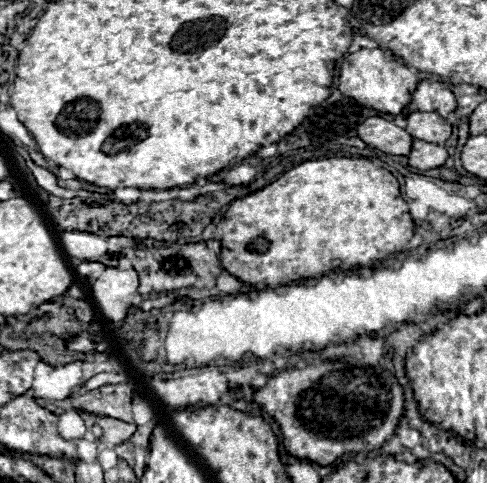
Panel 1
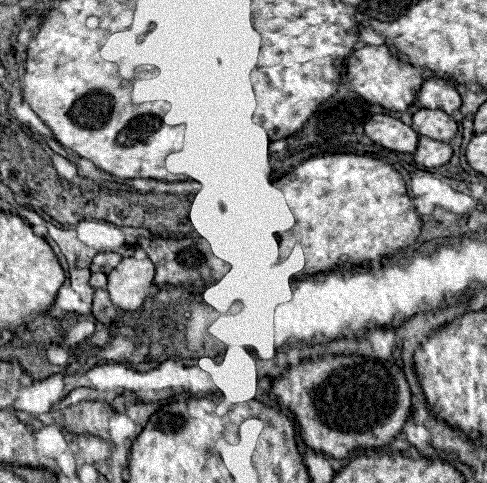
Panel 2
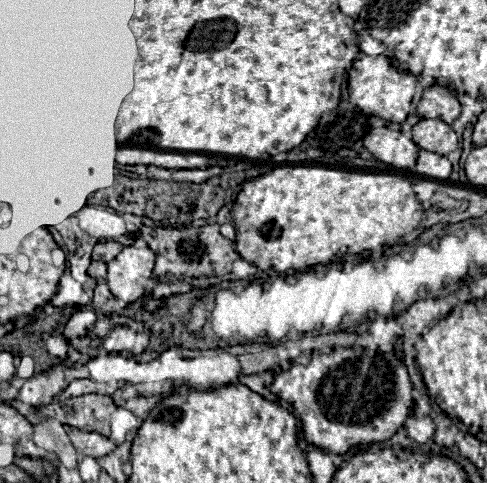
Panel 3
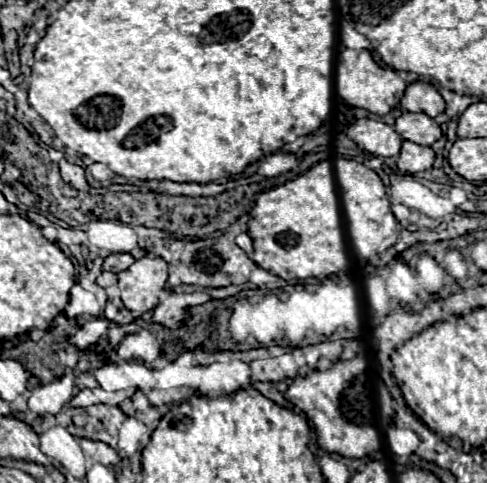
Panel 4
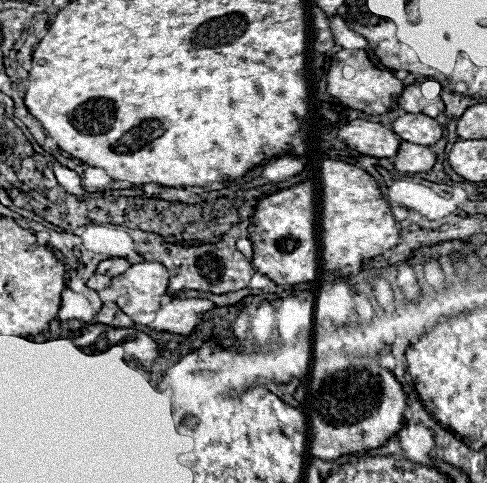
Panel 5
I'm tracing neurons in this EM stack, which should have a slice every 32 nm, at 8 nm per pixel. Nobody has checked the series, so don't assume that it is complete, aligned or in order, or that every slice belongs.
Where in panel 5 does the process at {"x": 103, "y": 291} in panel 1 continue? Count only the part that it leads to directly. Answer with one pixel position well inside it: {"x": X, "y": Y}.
{"x": 140, "y": 290}

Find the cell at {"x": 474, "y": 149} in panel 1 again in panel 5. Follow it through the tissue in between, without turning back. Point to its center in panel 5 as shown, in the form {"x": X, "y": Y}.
{"x": 478, "y": 161}

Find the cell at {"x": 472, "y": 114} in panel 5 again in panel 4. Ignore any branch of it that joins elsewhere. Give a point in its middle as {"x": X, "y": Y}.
{"x": 480, "y": 121}

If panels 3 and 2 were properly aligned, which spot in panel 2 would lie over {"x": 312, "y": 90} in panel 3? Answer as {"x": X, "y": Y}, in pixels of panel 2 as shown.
{"x": 313, "y": 76}

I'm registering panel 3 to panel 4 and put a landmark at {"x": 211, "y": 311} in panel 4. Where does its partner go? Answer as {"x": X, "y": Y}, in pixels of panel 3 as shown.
{"x": 196, "y": 304}

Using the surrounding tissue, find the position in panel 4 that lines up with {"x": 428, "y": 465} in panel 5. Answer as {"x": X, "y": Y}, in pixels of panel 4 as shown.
{"x": 415, "y": 469}

